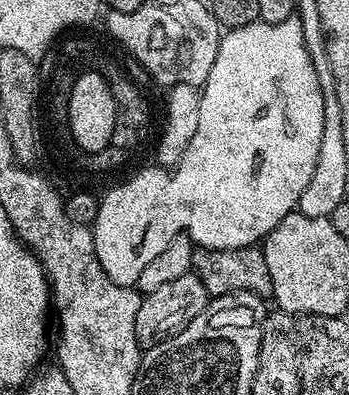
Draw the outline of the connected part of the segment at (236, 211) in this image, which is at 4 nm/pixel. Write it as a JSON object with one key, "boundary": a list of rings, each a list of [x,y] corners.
{"boundary":[[[290,17],[281,23],[258,21],[243,29],[226,30],[221,37],[215,65],[211,65],[211,73],[202,90],[202,99],[199,101],[199,127],[195,130],[190,144],[187,145],[182,159],[175,164],[172,170],[160,165],[145,167],[142,171],[134,170],[130,181],[123,190],[112,190],[109,199],[99,202],[98,215],[91,224],[91,230],[93,232],[93,252],[99,265],[103,265],[103,273],[107,273],[107,277],[111,277],[111,281],[115,281],[115,285],[133,287],[139,281],[139,273],[143,273],[143,268],[154,257],[159,257],[159,253],[163,253],[163,249],[167,249],[169,242],[179,233],[188,235],[194,245],[207,251],[239,249],[240,247],[252,247],[260,244],[265,236],[271,233],[271,229],[275,229],[275,225],[279,225],[279,221],[283,221],[283,217],[292,215],[297,211],[299,197],[303,193],[303,189],[307,189],[307,181],[311,181],[311,173],[315,169],[315,161],[319,157],[319,141],[323,137],[326,98],[327,95],[321,89],[321,82],[317,76],[313,59],[305,47],[300,19]]]}

